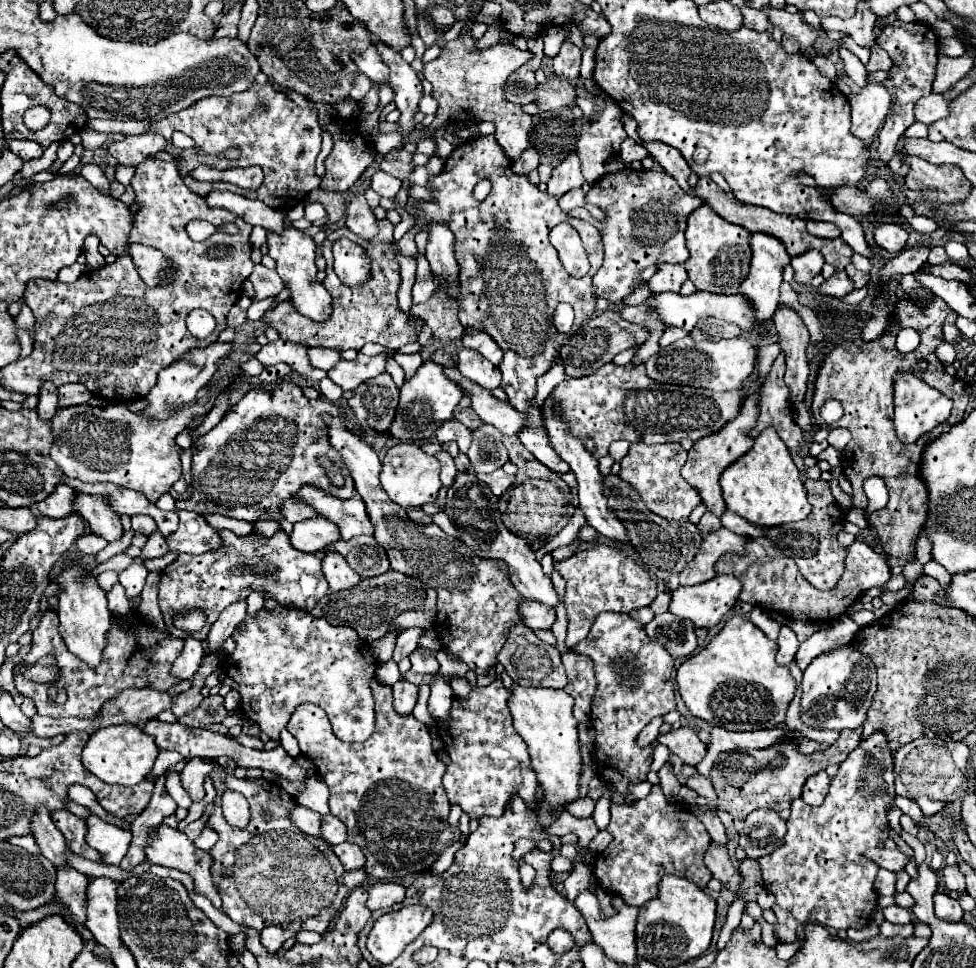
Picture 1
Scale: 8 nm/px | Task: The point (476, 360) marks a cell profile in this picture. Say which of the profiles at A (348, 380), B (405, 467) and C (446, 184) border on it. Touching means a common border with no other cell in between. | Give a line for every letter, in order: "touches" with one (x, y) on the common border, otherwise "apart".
A: apart
B: apart
C: touches (501, 375)

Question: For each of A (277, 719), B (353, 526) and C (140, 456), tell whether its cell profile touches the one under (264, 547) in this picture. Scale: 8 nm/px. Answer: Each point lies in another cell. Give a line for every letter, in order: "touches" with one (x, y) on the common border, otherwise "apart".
A: touches (293, 607)
B: apart
C: apart

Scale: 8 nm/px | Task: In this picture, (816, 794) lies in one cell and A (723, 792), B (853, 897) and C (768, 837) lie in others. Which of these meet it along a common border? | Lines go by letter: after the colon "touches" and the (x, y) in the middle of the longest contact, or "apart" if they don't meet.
A: touches (806, 780)
B: touches (824, 798)
C: apart

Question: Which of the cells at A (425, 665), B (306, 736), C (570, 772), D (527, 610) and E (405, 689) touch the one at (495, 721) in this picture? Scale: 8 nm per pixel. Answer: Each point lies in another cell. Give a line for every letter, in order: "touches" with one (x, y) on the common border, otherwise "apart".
A: apart
B: touches (444, 788)
C: touches (521, 737)
D: apart
E: apart

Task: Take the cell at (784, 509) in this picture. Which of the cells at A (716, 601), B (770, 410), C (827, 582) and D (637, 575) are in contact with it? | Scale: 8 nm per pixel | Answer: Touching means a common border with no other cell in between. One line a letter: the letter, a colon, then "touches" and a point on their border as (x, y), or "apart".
A: apart
B: touches (778, 435)
C: touches (796, 520)
D: apart

